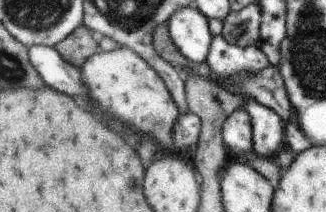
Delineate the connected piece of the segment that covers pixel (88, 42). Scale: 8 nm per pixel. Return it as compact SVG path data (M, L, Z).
M87 26L80 27L63 42L57 43L55 48L70 64L80 68L92 55L100 51L99 37Z

